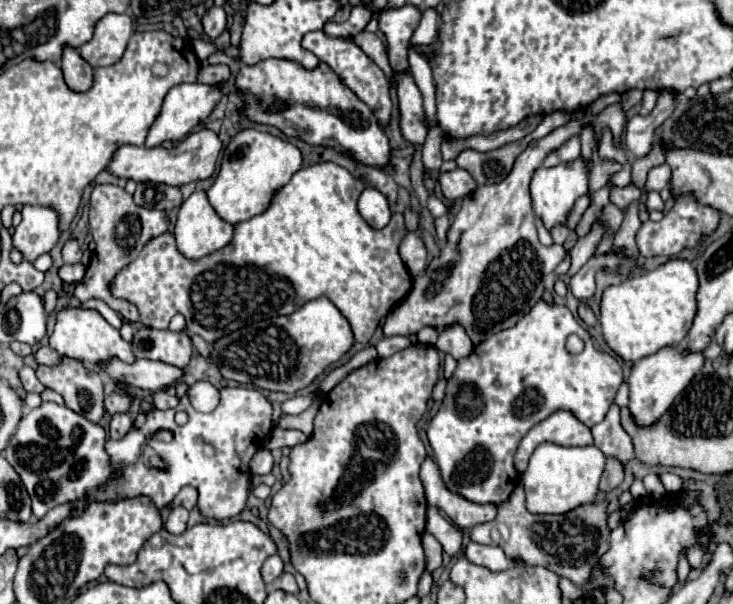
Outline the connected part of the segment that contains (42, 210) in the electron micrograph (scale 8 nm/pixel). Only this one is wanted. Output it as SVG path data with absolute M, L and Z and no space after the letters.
M24 206L22 222L14 228L14 246L26 260L34 262L40 254L50 252L60 238L60 218L52 206Z

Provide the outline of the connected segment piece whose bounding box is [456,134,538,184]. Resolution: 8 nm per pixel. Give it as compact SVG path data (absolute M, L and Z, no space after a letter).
M530 134L518 142L510 142L498 150L490 152L476 152L476 150L464 150L456 158L456 166L464 168L472 174L472 178L478 184L496 184L508 176L512 170L512 164L516 156L528 146L530 140L538 138L536 134Z

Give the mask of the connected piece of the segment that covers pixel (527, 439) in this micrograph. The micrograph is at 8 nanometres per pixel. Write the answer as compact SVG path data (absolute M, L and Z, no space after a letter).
M554 412L540 424L536 424L520 442L516 450L516 470L524 472L534 448L542 442L552 442L558 446L588 446L592 444L590 428L576 420L570 412Z

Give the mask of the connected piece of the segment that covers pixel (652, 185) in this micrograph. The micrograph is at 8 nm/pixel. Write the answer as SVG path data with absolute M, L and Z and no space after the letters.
M662 164L658 168L652 168L650 174L648 174L648 182L646 182L644 190L646 192L652 192L652 190L660 192L668 184L668 180L670 180L670 166L668 164Z

